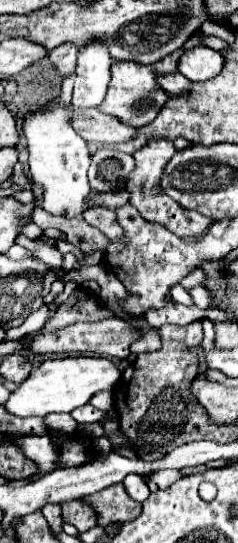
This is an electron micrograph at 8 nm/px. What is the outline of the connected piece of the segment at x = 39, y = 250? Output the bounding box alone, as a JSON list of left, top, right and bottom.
[16,234,63,267]

